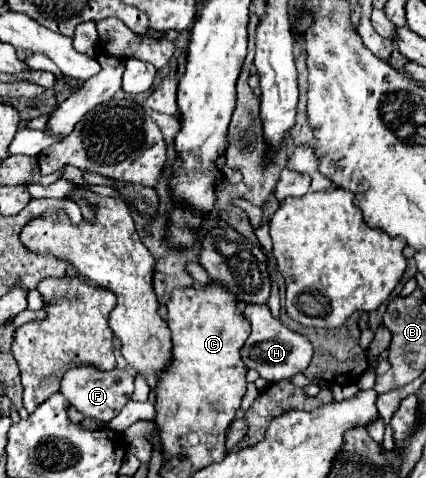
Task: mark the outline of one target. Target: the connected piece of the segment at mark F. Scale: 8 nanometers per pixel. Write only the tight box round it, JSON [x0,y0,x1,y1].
[60,366,134,422]

